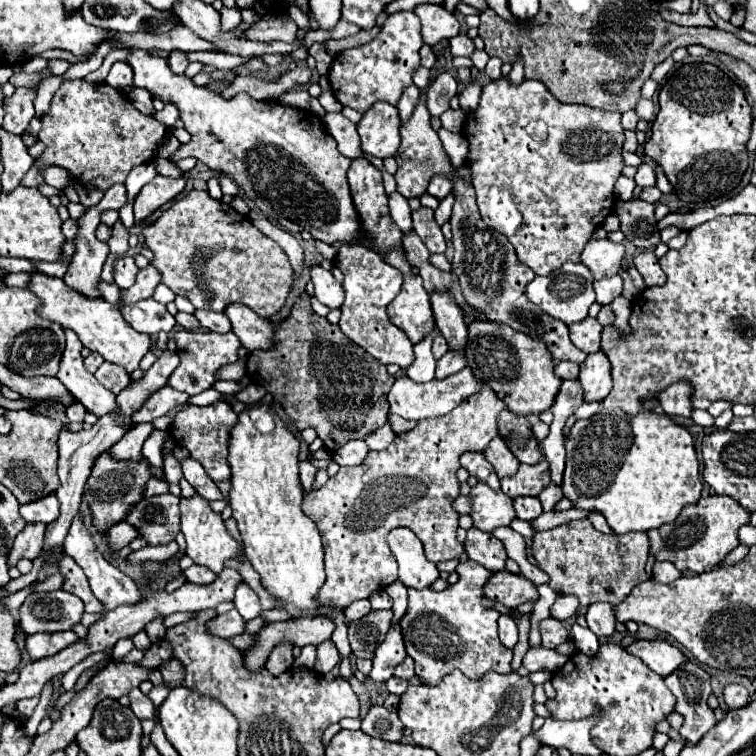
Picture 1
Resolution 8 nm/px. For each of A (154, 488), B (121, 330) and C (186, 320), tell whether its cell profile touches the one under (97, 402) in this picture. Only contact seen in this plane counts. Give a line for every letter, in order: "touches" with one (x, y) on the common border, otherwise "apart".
A: apart
B: touches (75, 334)
C: apart

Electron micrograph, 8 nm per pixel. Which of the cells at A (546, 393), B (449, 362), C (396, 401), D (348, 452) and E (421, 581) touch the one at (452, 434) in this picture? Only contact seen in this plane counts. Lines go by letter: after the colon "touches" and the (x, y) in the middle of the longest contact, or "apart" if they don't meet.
A: touches (496, 394)
B: apart
C: touches (452, 408)
D: touches (356, 464)
E: touches (415, 536)

